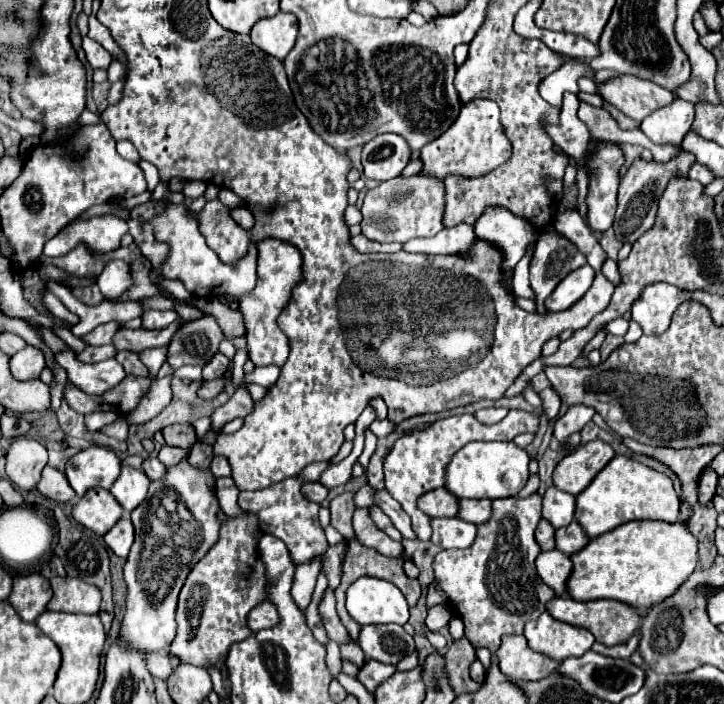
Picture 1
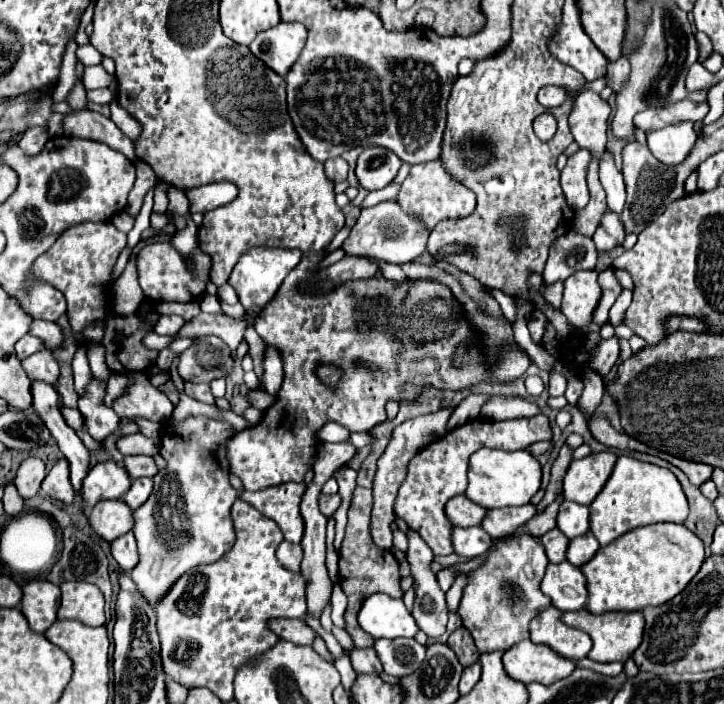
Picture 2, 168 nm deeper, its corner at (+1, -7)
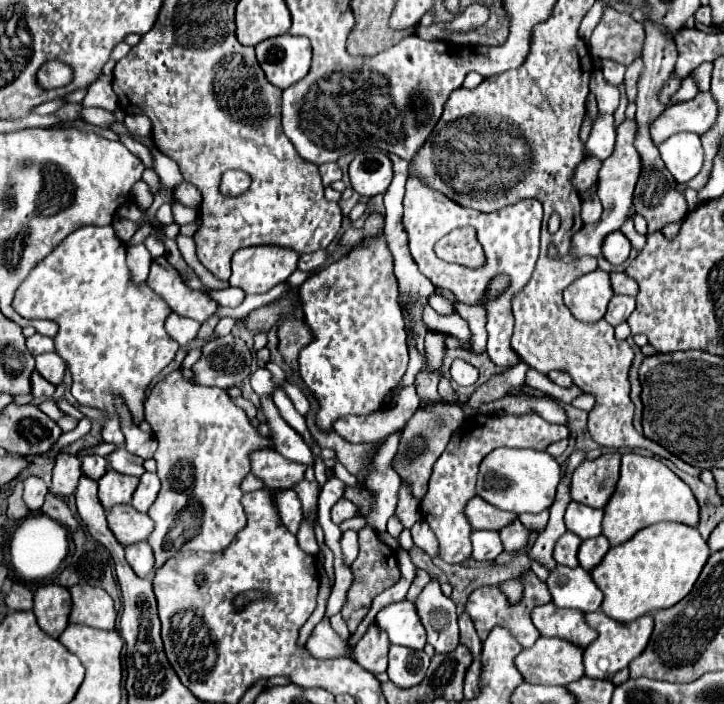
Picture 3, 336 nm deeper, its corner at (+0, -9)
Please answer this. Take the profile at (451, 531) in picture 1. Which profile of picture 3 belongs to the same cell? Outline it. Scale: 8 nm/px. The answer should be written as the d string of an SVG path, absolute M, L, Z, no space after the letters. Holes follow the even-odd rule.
M473 531L471 545L473 545L471 557L475 561L493 561L503 551L497 531Z

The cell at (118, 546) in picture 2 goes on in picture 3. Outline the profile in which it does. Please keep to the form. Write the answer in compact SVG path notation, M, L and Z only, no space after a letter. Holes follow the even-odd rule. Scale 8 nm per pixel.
M145 541L135 543L135 545L127 545L125 547L125 557L127 557L127 563L131 565L131 569L139 577L147 577L147 573L153 571L153 563L155 563L153 551Z

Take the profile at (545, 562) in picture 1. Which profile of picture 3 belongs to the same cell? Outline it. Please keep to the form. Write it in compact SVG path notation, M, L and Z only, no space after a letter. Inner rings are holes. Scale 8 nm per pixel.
M557 565L549 573L547 587L553 603L559 608L578 609L587 613L599 610L603 601L603 593L583 567L571 569Z

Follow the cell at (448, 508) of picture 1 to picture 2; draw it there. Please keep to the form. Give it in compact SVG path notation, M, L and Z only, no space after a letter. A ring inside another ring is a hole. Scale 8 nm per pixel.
M456 495L446 503L446 515L456 527L472 527L480 525L486 517L488 509L470 501L466 495Z

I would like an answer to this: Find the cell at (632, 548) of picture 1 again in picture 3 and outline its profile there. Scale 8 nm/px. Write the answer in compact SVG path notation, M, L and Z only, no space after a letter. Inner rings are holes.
M655 523L645 527L629 541L611 547L591 571L595 585L605 595L601 611L615 621L629 623L651 611L655 613L675 605L693 589L707 557L707 541L695 527L683 523Z

